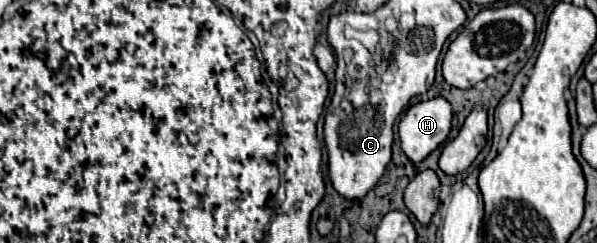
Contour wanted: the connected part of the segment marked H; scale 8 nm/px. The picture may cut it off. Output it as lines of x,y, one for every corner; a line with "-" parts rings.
433,98
411,106
399,122
399,140
411,162
425,160
451,132
453,110
445,98

